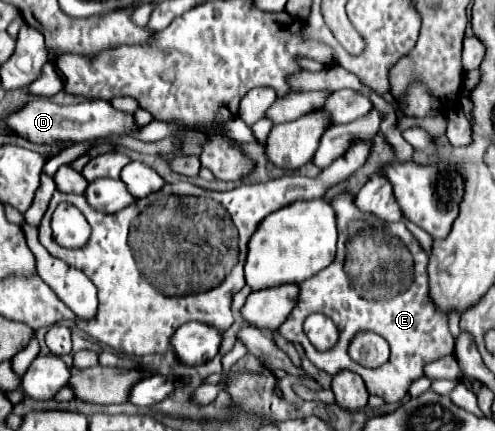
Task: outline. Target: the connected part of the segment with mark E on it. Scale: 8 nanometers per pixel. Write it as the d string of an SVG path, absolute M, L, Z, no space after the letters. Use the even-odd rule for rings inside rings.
M347 194L335 198L331 204L335 208L337 226L339 226L339 250L337 250L335 262L331 262L331 266L327 266L319 274L311 276L307 282L301 282L299 302L297 302L295 310L287 316L287 320L283 322L279 332L289 342L299 342L305 348L307 358L317 368L321 368L321 370L325 370L329 374L337 374L339 370L357 372L363 378L369 394L377 394L385 402L399 402L407 394L411 382L415 382L415 380L419 380L423 376L423 366L425 364L429 364L433 360L439 360L443 356L449 356L453 352L453 338L451 338L451 332L449 332L449 326L447 326L447 318L439 318L439 314L435 314L435 306L431 306L431 298L427 294L427 262L429 262L429 254L419 246L419 242L405 228L403 222L393 224L393 234L399 240L403 240L403 244L411 250L415 278L413 278L411 286L407 290L403 290L403 294L397 294L395 298L383 298L383 302L367 302L365 298L361 298L353 290L351 278L347 278L347 274L343 270L343 262L345 262L345 254L347 254L345 244L347 244L347 238L351 238L351 236L355 236L359 232L359 216L361 214L359 214L359 210L355 210L353 198L347 196ZM311 312L321 312L321 314L329 316L337 326L339 340L331 350L319 352L317 348L313 348L313 344L305 336L303 320ZM355 330L375 330L377 334L381 334L389 342L391 356L389 356L387 364L383 364L379 368L363 368L357 362L351 362L351 358L347 354L347 342L351 342L351 334L355 334Z

